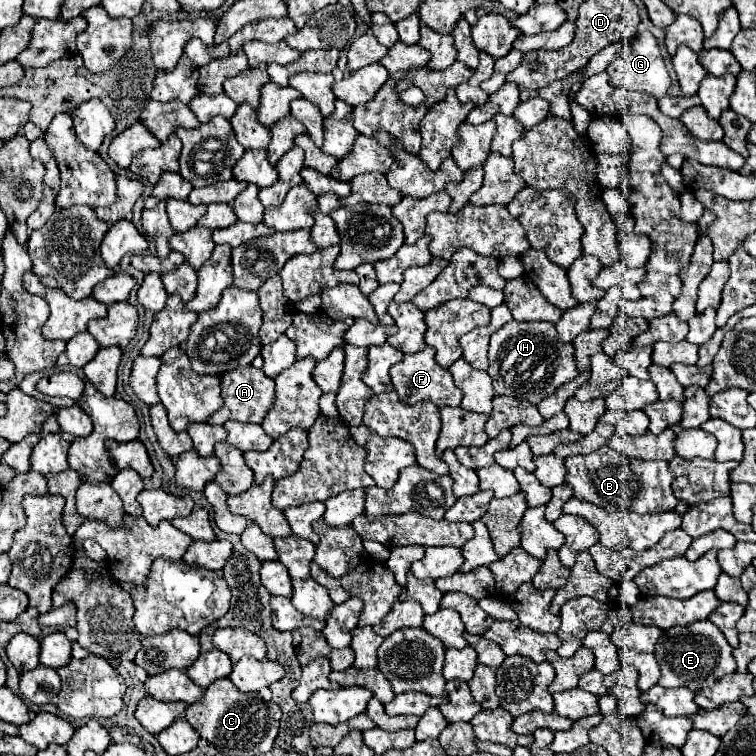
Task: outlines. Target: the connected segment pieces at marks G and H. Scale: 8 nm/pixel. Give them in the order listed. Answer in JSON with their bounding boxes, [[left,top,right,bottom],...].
[[606,33,670,97],[488,321,578,405]]

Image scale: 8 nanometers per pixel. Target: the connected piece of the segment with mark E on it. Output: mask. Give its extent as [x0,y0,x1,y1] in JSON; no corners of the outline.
[654,619,736,693]

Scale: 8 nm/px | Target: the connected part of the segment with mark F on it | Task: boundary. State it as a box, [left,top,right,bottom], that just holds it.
[390,347,462,407]

